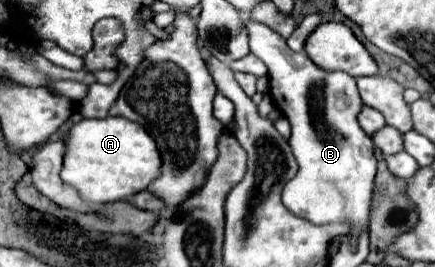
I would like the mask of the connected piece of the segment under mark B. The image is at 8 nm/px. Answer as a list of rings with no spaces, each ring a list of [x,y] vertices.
[[[245,21],[245,27],[249,31],[251,53],[269,69],[269,93],[275,107],[291,123],[289,145],[299,163],[299,171],[283,187],[283,205],[315,225],[347,221],[351,251],[355,251],[357,237],[369,231],[373,179],[377,173],[373,141],[357,121],[363,107],[357,83],[343,71],[323,71],[305,53],[289,51],[285,39],[273,29],[257,21]]]

